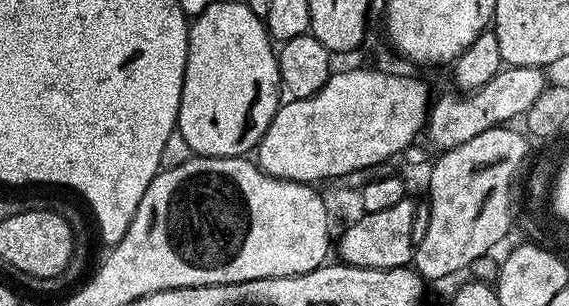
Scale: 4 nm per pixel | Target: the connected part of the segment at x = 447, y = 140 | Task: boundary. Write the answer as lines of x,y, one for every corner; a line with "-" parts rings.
503,67
492,82
480,86
469,94
458,96
442,96
433,101
424,129
427,136
438,150
445,150
460,146
475,138
484,130
509,125
512,120
525,117
526,111
540,98
540,94
548,87
547,73
541,68
511,68

